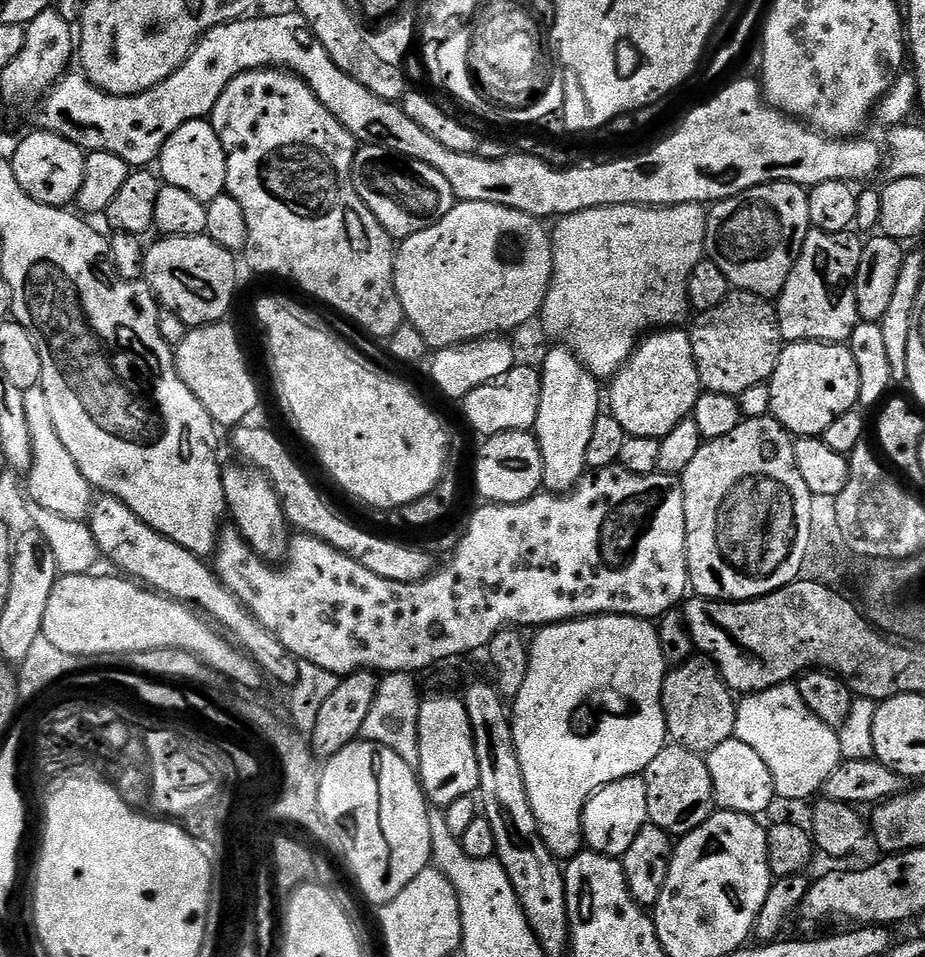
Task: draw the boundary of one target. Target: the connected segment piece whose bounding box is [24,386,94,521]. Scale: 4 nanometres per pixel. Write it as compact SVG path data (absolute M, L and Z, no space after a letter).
M37 386L25 392L24 396L30 442L33 448L32 468L26 473L26 480L28 480L26 492L31 503L42 506L46 510L54 510L54 514L62 514L62 518L87 521L94 503L92 484L86 482L82 470L78 470L78 462L70 458L70 450L62 446L62 438L58 438L58 430L54 430L54 422L50 418L50 409L44 391Z

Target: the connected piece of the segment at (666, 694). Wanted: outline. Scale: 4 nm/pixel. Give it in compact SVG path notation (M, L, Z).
M703 654L682 661L665 675L660 701L666 718L668 740L681 748L707 754L714 750L714 746L722 746L722 742L736 735L737 697L724 683L715 664Z

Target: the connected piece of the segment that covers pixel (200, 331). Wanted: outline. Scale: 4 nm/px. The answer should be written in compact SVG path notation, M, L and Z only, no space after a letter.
M228 322L206 324L202 328L193 328L181 344L175 345L176 369L186 382L188 389L206 406L210 418L218 426L224 424L228 430L243 425L256 408L260 392L252 381L252 372L248 369L248 360L240 349L240 340Z

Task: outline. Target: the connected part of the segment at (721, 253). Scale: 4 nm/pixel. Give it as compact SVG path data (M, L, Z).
M774 182L773 184L763 184L757 188L746 190L737 196L731 196L725 200L717 200L715 204L707 209L708 225L706 226L706 242L704 250L707 259L716 263L718 270L722 270L722 274L726 274L729 285L733 289L741 292L749 292L755 296L763 296L765 298L779 297L781 290L786 286L786 278L790 278L790 270L794 270L796 259L800 256L800 251L804 245L804 239L810 231L810 208L808 206L807 191L800 184L791 184L790 182Z

